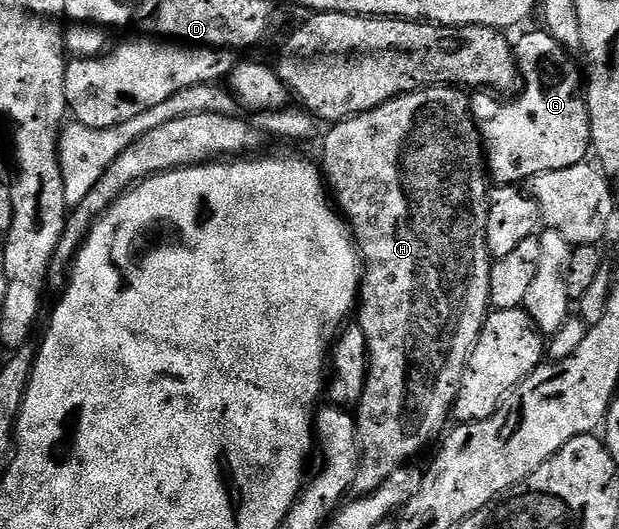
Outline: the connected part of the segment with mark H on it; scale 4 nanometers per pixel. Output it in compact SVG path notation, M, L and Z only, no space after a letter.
M456 85L418 87L417 90L409 91L405 95L396 95L393 99L389 99L383 105L379 105L367 113L359 113L355 117L344 119L341 123L332 124L324 132L323 142L320 144L322 147L319 166L323 172L323 178L335 200L338 212L343 216L355 240L357 254L361 257L363 268L359 306L355 311L355 319L363 329L363 337L367 339L369 372L367 373L367 385L363 389L363 397L355 408L359 462L351 491L357 497L369 495L382 487L402 467L412 464L414 462L412 459L433 438L436 440L446 430L445 418L447 420L450 418L451 408L457 396L457 387L461 383L469 354L473 352L475 341L485 324L485 317L491 310L489 286L491 285L493 264L485 236L491 183L487 178L486 168L483 166L483 148L473 114L469 108L469 101L470 96Z

